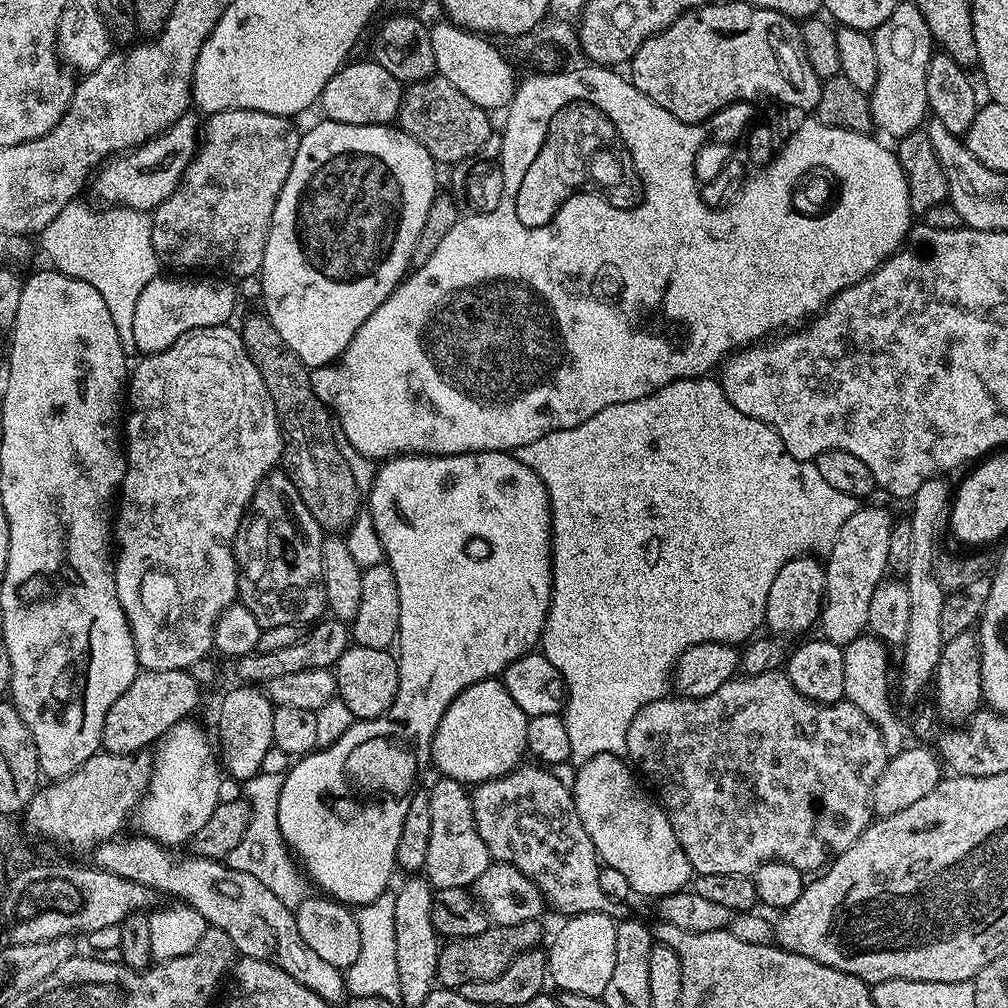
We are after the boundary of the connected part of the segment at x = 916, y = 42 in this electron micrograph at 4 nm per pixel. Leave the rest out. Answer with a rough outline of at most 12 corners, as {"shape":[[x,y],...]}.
{"shape":[[901,2],[876,27],[872,122],[891,138],[930,112],[930,26]]}

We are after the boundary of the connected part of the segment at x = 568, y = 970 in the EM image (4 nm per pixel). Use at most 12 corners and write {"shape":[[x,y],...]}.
{"shape":[[567,917],[547,949],[560,992],[603,997],[617,921]]}

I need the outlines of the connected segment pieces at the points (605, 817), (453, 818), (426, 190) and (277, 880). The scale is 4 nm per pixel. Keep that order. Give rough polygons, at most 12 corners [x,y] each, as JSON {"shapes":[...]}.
{"shapes":[[[609,752],[575,771],[578,818],[635,895],[694,876],[663,807]],[[449,776],[430,794],[423,875],[471,889],[494,862],[472,793]],[[387,124],[301,135],[258,273],[312,370],[412,264],[438,165]],[[283,775],[243,785],[252,808],[226,863],[294,910],[310,881],[278,826]]]}

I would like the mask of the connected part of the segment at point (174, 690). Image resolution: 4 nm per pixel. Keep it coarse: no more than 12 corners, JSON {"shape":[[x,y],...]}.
{"shape":[[188,670],[137,671],[106,710],[103,751],[143,752],[189,719]]}

